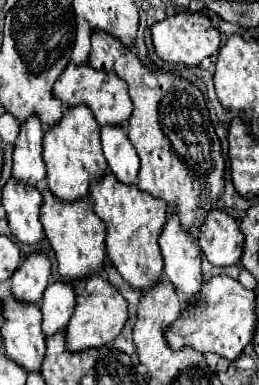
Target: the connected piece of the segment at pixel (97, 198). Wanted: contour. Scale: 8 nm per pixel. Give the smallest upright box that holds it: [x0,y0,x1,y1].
[90,173,168,293]

